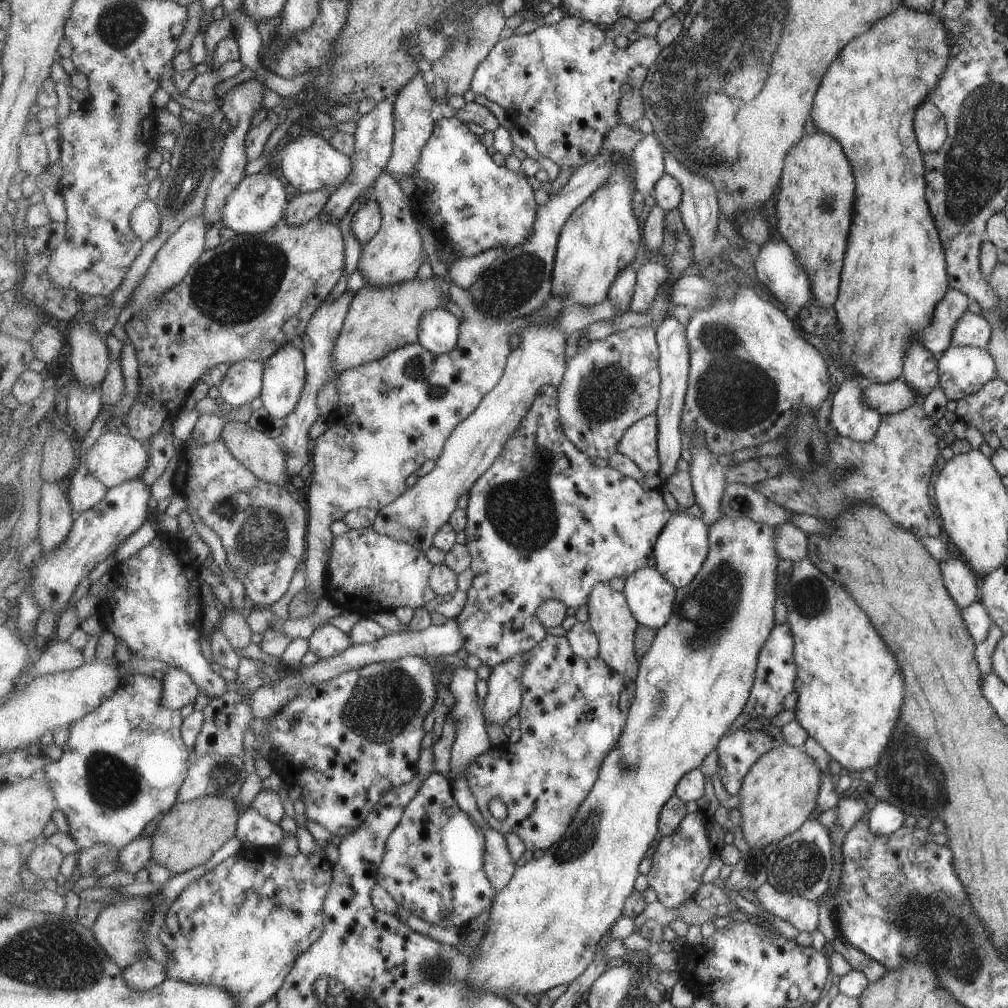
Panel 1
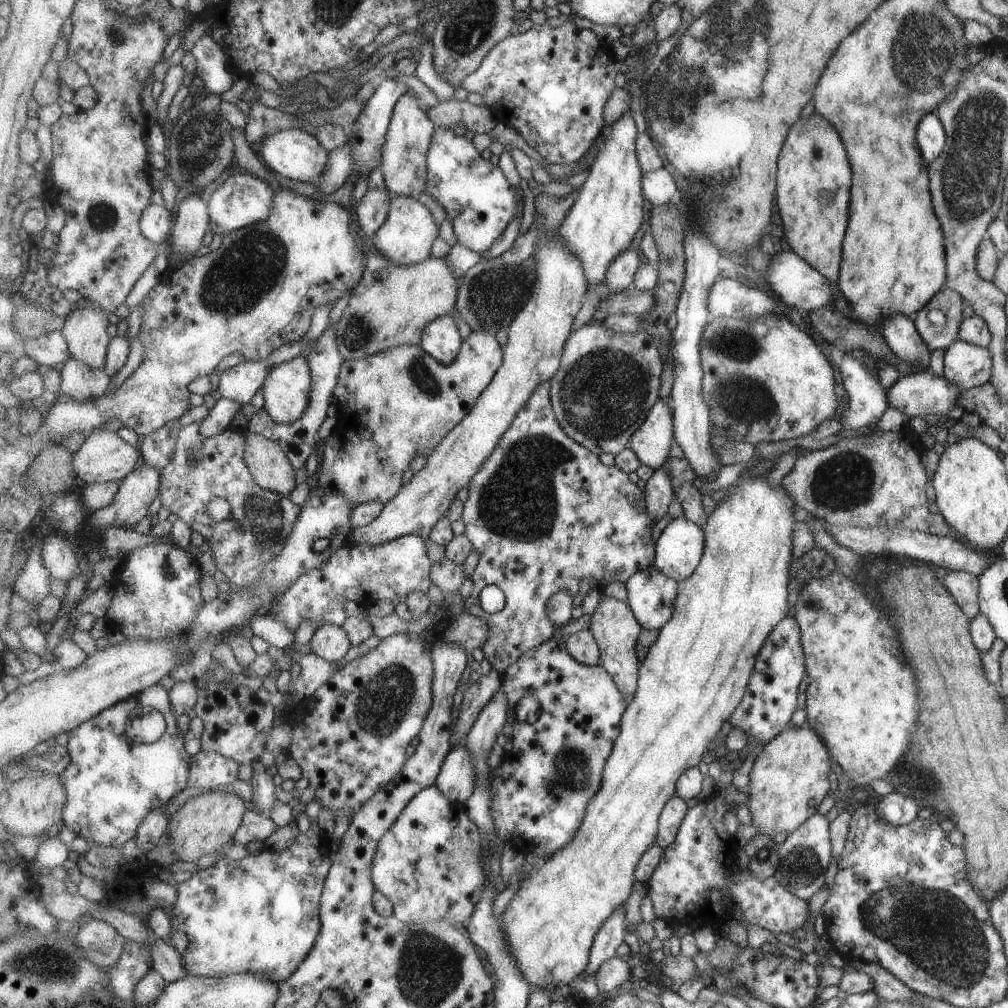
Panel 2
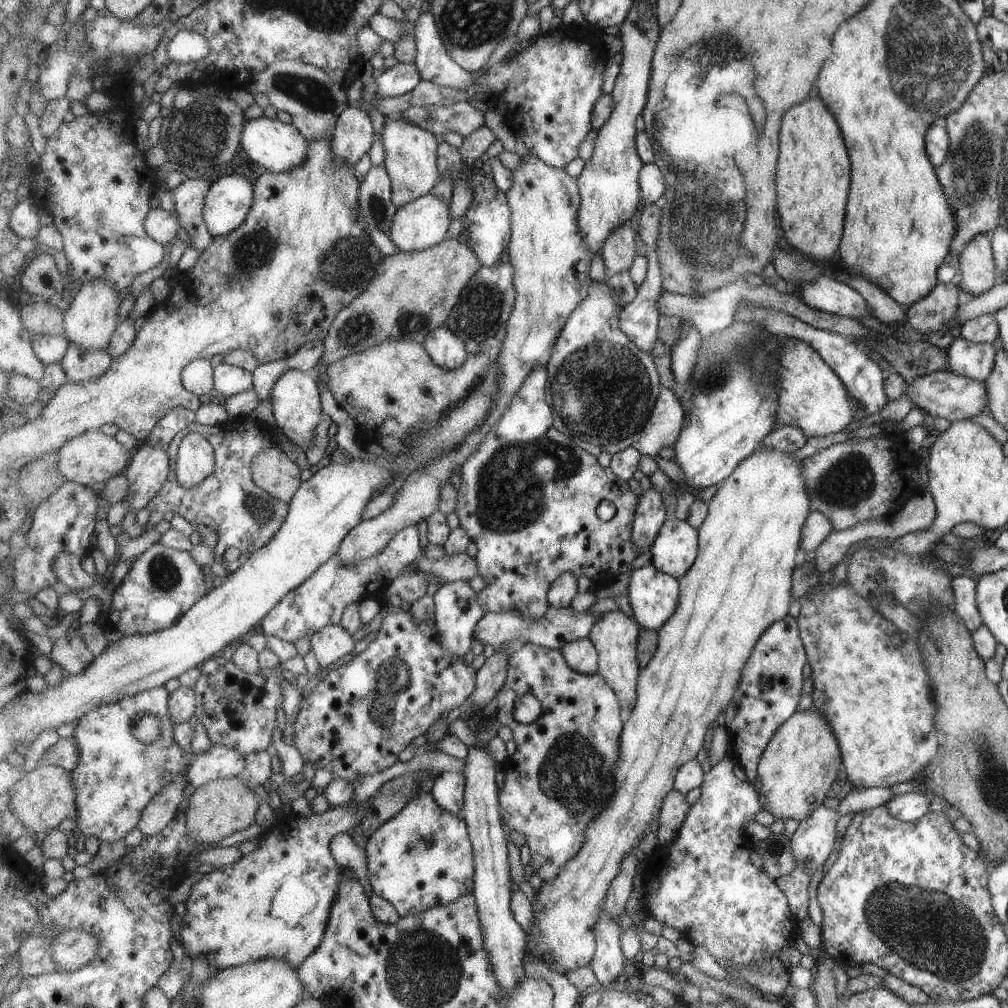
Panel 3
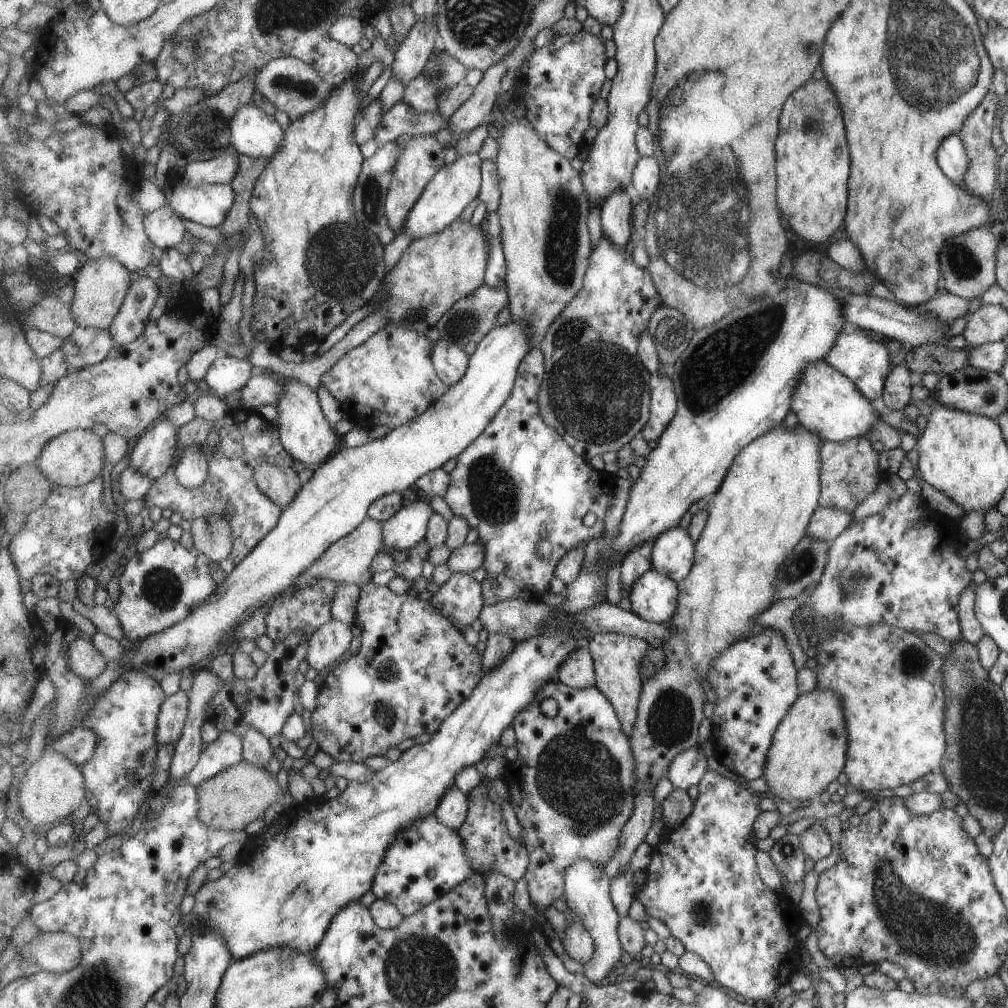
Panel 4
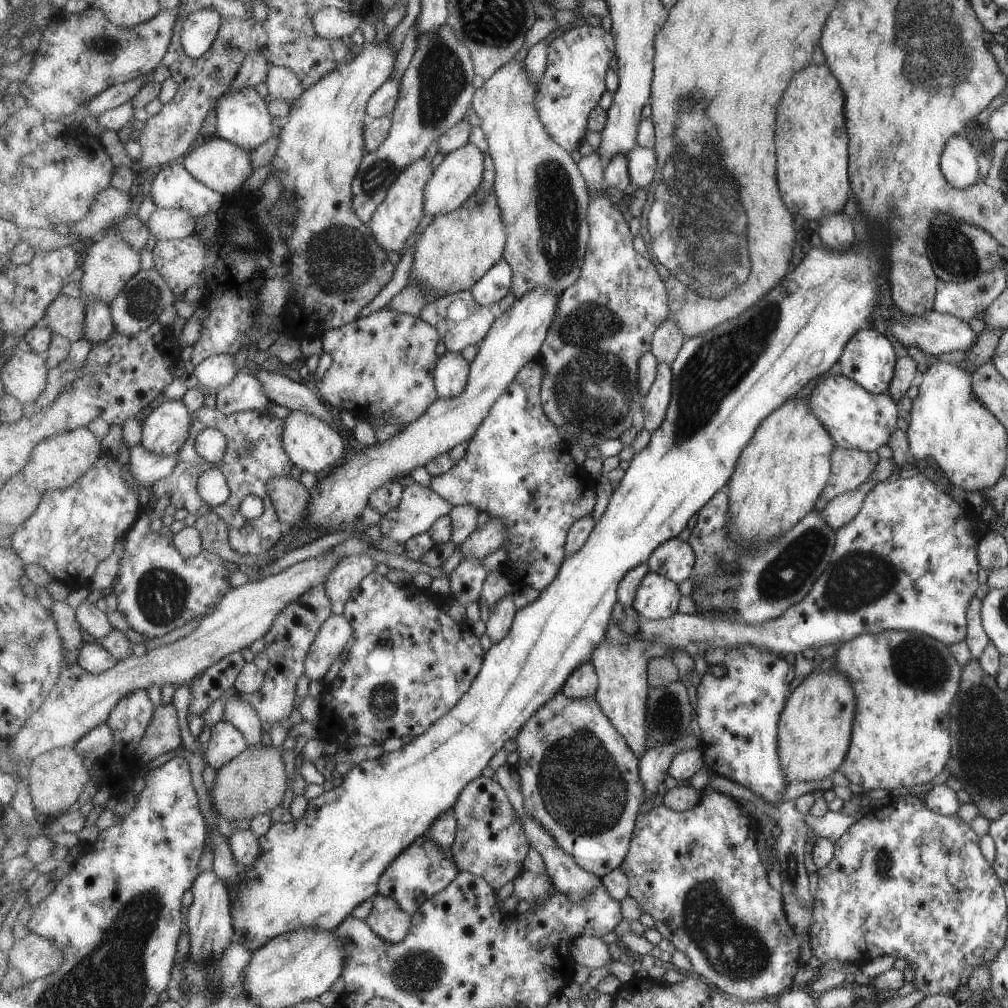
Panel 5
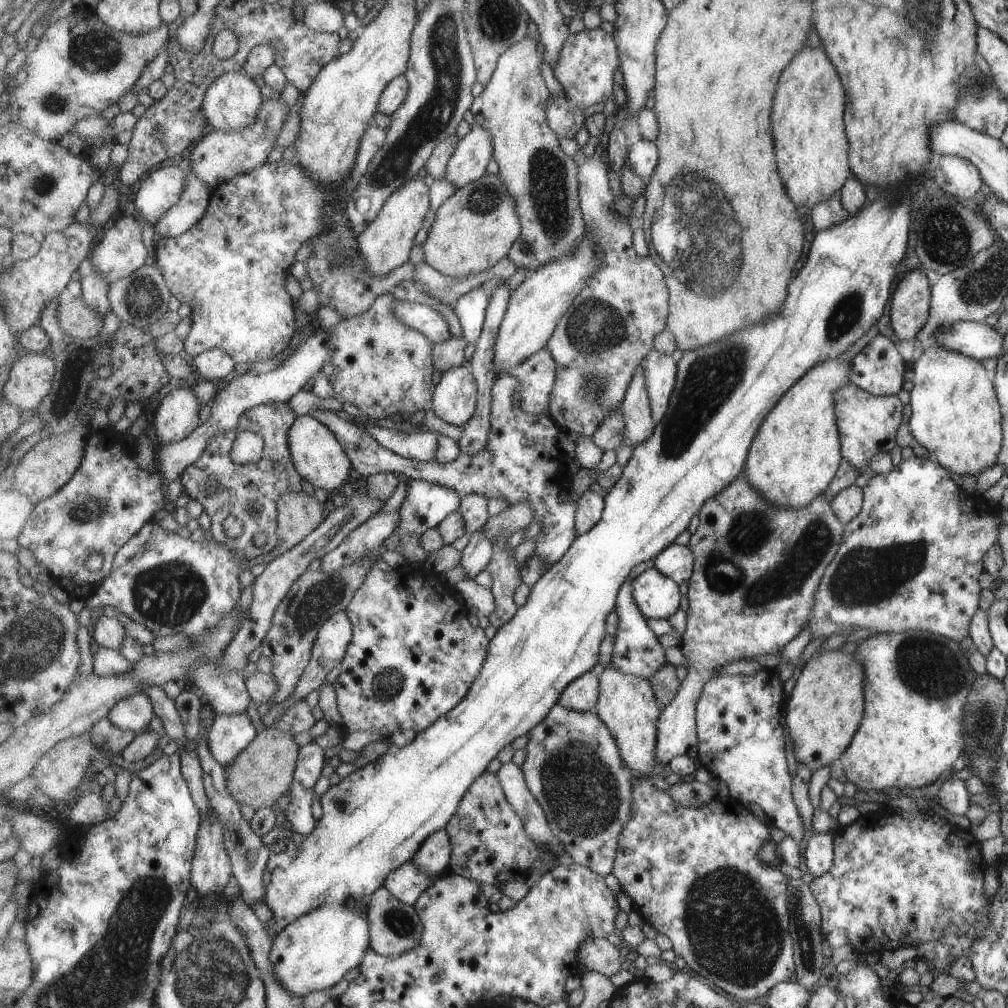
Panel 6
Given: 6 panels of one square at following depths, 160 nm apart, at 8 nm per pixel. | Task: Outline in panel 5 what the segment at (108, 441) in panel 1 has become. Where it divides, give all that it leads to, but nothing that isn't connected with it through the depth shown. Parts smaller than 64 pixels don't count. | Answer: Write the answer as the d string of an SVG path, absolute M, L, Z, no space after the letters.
M87 427L59 433L34 448L30 463L24 468L27 482L38 491L63 490L77 483L102 457L101 440Z

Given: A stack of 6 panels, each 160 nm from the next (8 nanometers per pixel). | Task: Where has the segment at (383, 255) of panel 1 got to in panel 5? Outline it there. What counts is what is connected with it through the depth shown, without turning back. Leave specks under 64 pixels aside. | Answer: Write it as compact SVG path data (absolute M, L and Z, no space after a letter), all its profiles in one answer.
M469 142L445 156L424 190L426 216L434 219L457 211L478 191L485 174L485 155L475 143Z

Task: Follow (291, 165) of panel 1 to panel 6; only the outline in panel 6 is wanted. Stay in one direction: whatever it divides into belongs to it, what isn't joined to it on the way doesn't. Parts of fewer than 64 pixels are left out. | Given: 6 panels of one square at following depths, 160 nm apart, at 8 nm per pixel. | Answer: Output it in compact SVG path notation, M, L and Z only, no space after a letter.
M227 72L223 76L219 76L207 90L207 95L203 102L203 112L208 123L215 129L225 131L240 130L255 124L262 105L263 94L261 94L261 88L252 77L240 72Z

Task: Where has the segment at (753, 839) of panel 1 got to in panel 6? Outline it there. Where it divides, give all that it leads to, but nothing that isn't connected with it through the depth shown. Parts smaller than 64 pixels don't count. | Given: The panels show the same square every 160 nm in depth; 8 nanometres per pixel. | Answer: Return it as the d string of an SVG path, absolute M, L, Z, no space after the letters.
M841 650L836 651L824 651L814 653L809 660L807 660L803 669L799 674L798 680L795 680L795 686L793 686L793 690L791 690L791 695L788 699L786 699L786 724L788 727L788 733L790 735L791 740L791 748L793 749L793 755L795 760L799 760L801 764L805 764L813 774L811 774L811 778L809 778L809 800L811 800L811 806L813 809L817 809L818 807L822 807L820 803L820 791L823 786L826 786L827 781L830 778L830 768L831 765L836 764L839 756L845 751L847 744L850 744L850 741L853 739L855 732L858 731L858 726L862 721L862 715L865 711L865 698L863 697L863 666L861 666L861 662L855 658L855 654L843 654Z

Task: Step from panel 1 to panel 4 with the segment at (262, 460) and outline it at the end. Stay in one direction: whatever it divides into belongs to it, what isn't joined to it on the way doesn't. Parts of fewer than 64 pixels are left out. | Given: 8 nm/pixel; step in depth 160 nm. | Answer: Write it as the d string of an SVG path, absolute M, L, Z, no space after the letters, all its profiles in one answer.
M269 463L258 466L254 479L262 491L283 510L295 500L304 485L293 468Z

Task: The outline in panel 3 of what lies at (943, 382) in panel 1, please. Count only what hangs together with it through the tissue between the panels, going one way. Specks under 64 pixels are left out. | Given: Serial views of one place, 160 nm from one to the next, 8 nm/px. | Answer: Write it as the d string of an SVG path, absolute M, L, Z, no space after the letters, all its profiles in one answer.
M960 336L946 349L946 370L983 382L994 366L995 349L991 343L972 343Z

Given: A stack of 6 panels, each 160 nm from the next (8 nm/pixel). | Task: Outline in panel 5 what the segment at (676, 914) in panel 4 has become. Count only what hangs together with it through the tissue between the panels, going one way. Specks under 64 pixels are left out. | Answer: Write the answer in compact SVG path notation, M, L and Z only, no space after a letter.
M709 787L703 788L702 801L689 810L678 813L667 805L662 804L638 818L634 836L631 841L630 854L627 855L621 868L630 878L629 895L633 897L641 908L641 912L650 914L656 920L656 928L661 931L662 937L673 942L676 950L686 952L693 961L694 972L707 978L711 984L715 984L721 991L728 992L741 1000L772 1000L777 999L784 992L794 987L793 976L800 964L797 962L797 938L793 936L793 929L786 913L785 894L775 890L767 880L768 868L763 864L757 848L757 836L760 833L760 825L755 817L741 810L737 799L723 794Z

